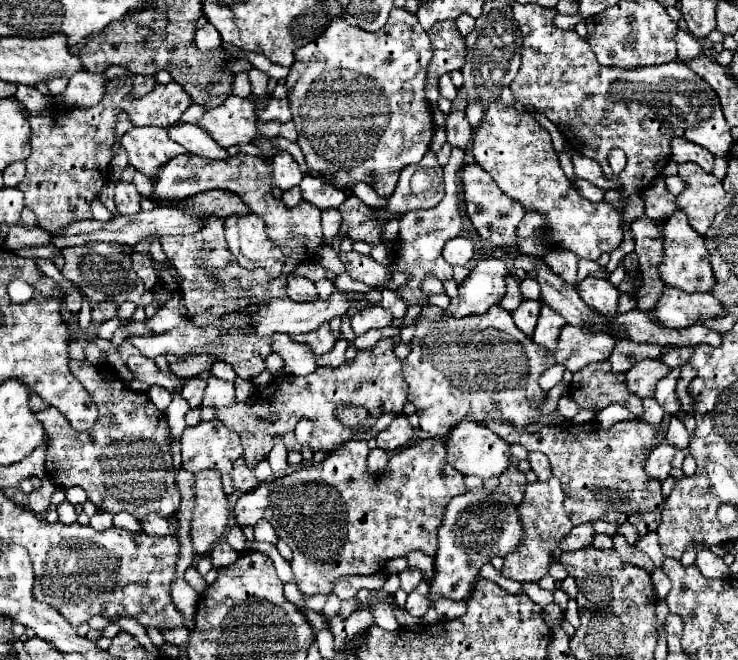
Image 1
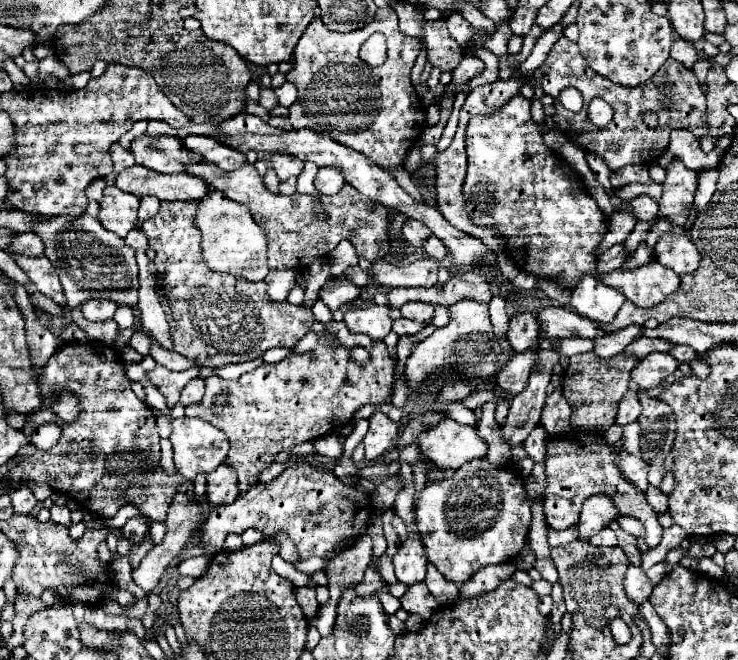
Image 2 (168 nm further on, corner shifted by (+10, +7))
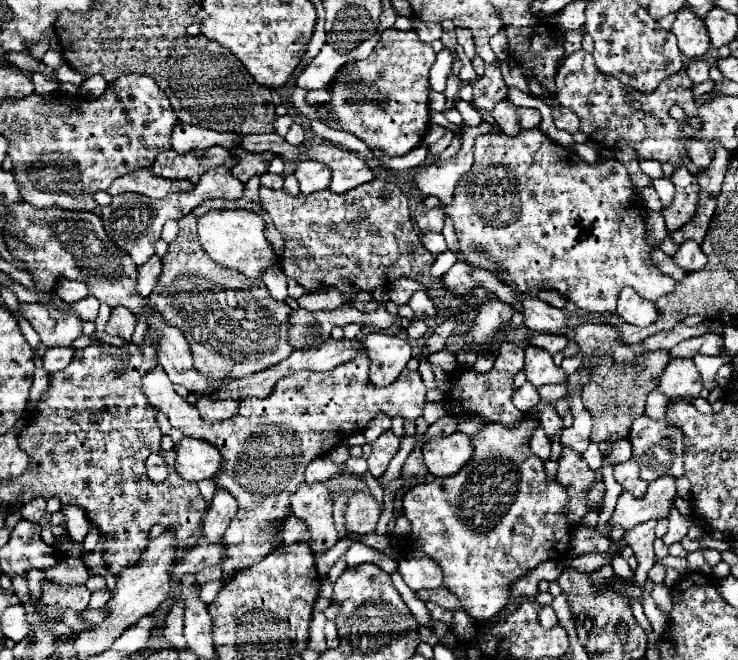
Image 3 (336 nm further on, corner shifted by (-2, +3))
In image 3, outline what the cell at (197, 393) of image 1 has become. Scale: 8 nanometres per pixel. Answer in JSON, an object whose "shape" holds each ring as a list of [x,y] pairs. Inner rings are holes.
{"shape":[[[198,397],[196,409],[200,411],[200,417],[208,423],[230,419],[238,413],[238,397],[234,399],[214,399],[214,397]]]}

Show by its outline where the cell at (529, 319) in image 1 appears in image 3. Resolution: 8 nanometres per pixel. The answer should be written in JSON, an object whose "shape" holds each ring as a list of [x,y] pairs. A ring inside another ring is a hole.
{"shape":[[[532,345],[526,347],[524,373],[526,373],[526,379],[536,387],[542,387],[542,385],[548,385],[548,383],[566,381],[566,373],[562,371],[562,367],[558,367],[552,361],[552,355],[548,351],[536,349]]]}

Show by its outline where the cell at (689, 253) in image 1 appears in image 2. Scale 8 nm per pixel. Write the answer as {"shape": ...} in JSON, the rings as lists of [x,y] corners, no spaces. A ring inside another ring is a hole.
{"shape":[[[664,233],[658,239],[654,247],[654,257],[664,267],[674,269],[678,275],[696,271],[700,263],[700,253],[694,241],[686,235],[674,235],[674,233]]]}

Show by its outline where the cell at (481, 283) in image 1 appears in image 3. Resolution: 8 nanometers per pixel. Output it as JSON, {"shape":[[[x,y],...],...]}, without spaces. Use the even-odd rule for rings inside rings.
{"shape":[[[414,319],[414,321],[410,323],[410,327],[406,329],[408,337],[410,337],[410,339],[414,339],[414,341],[418,341],[420,337],[424,337],[424,335],[426,335],[426,331],[428,331],[428,325],[426,325],[422,319]]]}

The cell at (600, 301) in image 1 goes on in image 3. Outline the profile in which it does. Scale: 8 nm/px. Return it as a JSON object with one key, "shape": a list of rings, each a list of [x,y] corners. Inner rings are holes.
{"shape":[[[632,287],[622,289],[616,309],[618,309],[616,313],[626,323],[632,323],[632,325],[638,325],[638,327],[648,327],[650,323],[658,321],[658,317],[660,317],[656,303],[642,299]]]}

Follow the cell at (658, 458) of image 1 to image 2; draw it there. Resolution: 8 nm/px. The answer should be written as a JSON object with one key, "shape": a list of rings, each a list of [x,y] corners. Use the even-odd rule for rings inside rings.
{"shape":[[[626,455],[626,457],[618,457],[618,467],[622,469],[624,477],[628,481],[632,481],[636,487],[640,487],[642,491],[648,489],[648,463],[644,463],[640,457],[634,455]]]}

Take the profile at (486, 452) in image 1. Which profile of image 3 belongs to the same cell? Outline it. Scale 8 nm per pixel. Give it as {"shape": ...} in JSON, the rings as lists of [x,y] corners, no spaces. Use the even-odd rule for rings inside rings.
{"shape":[[[454,433],[450,437],[436,437],[426,441],[422,453],[430,475],[450,477],[464,467],[468,457],[472,457],[472,445],[468,435]]]}

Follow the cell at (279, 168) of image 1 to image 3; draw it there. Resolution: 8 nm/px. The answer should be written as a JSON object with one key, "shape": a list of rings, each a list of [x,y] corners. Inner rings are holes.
{"shape":[[[300,161],[296,171],[294,171],[294,175],[298,177],[300,191],[310,195],[310,193],[328,189],[332,171],[324,163],[320,163],[320,161]]]}

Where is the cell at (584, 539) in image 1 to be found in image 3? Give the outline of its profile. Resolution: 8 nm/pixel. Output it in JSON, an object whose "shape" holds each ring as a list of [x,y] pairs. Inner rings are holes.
{"shape":[[[662,475],[656,481],[648,483],[648,491],[644,499],[632,497],[632,493],[624,491],[616,505],[616,513],[608,527],[622,527],[632,529],[638,523],[648,519],[662,519],[670,517],[670,509],[676,501],[676,479],[672,475]]]}

